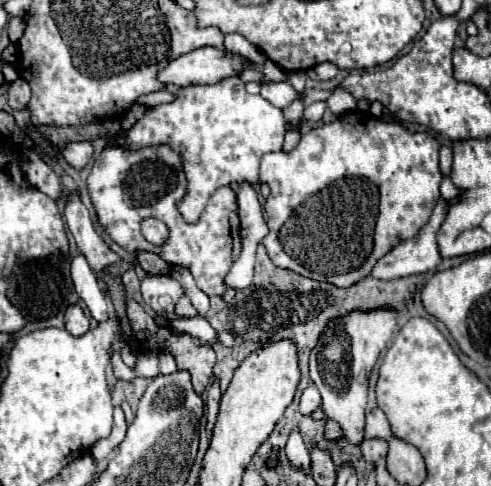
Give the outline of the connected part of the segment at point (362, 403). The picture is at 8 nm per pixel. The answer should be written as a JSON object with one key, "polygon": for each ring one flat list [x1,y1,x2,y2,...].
{"polygon":[[356,311,342,319,328,323,320,335,318,345,310,353,310,377,322,395,322,409,328,419,342,425,350,443,362,443,364,413,368,403,368,379,380,357,380,351,394,337,396,313,394,311]]}

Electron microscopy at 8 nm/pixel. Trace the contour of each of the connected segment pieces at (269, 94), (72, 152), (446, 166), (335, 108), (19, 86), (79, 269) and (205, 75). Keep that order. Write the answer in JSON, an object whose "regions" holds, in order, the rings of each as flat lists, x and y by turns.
{"regions":[[[280,81,280,83,264,83,262,93,266,101,270,101,274,107,284,109,296,99,296,89,290,85,290,81]],[[84,141,84,143,68,143,66,149,64,149,64,157,74,169,82,169,88,163,90,155,92,155,92,145,88,141]],[[444,143,440,147,440,171,444,175,448,175,450,169,452,169,452,147,448,143]],[[336,89,326,103,328,103,328,109,330,109,336,117,346,115,346,113,350,113,350,111,356,109,354,97,352,97,348,91,342,91,342,89]],[[18,79,14,83,10,83,10,89,8,89,8,105,12,109,28,109,28,103,30,103,30,87,24,79]],[[76,255,76,259,72,259,70,273,72,273,74,289,80,295,80,299,86,303,86,307,90,309,90,315,94,317,94,321,104,323,104,321,116,317,114,311,110,309,106,295,102,293,102,289,98,285,96,273,90,269,84,255]],[[200,47,170,61,170,65,158,73,158,81,168,87,218,83,242,71,244,65,246,61,240,55,224,53,214,47]]]}

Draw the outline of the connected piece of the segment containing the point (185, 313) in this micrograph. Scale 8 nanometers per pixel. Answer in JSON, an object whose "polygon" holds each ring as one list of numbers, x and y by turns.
{"polygon":[[182,297,180,303,176,305,176,315,178,315,178,317,196,317,198,311,194,309,194,305,190,303,188,297]]}

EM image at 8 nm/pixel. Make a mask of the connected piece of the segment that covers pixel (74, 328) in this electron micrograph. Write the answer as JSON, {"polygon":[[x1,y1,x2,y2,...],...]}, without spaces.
{"polygon":[[78,305,68,307,66,317,64,317,64,323,66,323,66,329,68,329,74,337,80,337,80,335,84,335,84,333,90,329,88,317,84,315,84,311,82,311]]}

